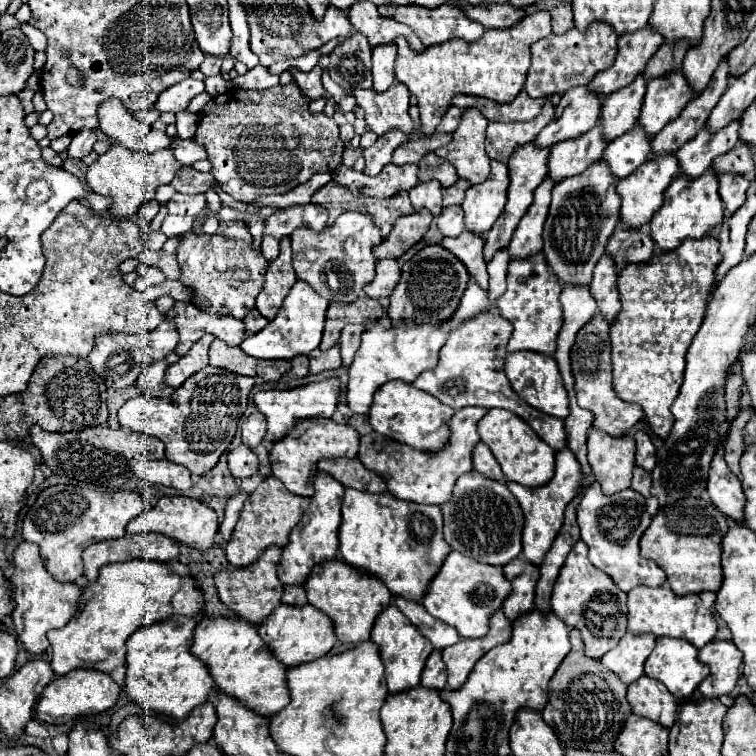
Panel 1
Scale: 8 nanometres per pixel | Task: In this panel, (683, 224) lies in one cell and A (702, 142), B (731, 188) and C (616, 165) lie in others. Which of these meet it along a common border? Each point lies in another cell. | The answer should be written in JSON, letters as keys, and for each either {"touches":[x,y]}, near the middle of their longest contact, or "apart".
{"A":{"touches":[694,177]},"B":{"touches":[719,195]},"C":"apart"}

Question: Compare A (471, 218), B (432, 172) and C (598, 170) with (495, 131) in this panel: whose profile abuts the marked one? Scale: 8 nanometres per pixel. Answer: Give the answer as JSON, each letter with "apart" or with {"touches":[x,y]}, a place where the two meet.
{"A":{"touches":[498,160]},"B":"apart","C":"apart"}

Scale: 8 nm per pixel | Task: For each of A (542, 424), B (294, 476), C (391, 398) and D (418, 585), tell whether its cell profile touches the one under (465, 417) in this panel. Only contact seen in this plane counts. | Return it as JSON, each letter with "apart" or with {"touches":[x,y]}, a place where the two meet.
{"A":{"touches":[472,405]},"B":{"touches":[359,446]},"C":{"touches":[415,447]},"D":{"touches":[411,501]}}

